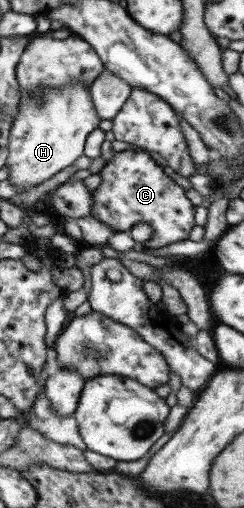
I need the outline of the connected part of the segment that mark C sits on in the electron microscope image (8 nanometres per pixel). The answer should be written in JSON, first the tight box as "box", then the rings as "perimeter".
{"box":[90,148,196,249],"perimeter":[[[139,148],[115,152],[99,174],[101,182],[92,191],[90,215],[113,232],[131,231],[139,223],[149,224],[153,228],[153,236],[140,244],[140,248],[159,249],[183,241],[196,227],[195,206],[186,197],[186,190],[177,185],[149,153]]]}

